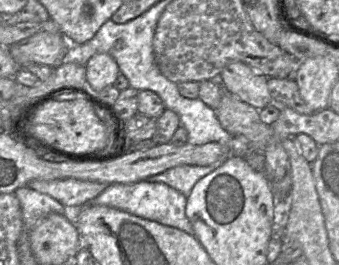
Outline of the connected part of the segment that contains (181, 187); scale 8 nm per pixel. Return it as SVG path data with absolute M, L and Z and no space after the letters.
M219 159L208 166L179 165L150 176L144 181L167 184L188 197L197 181L218 169L225 160Z

